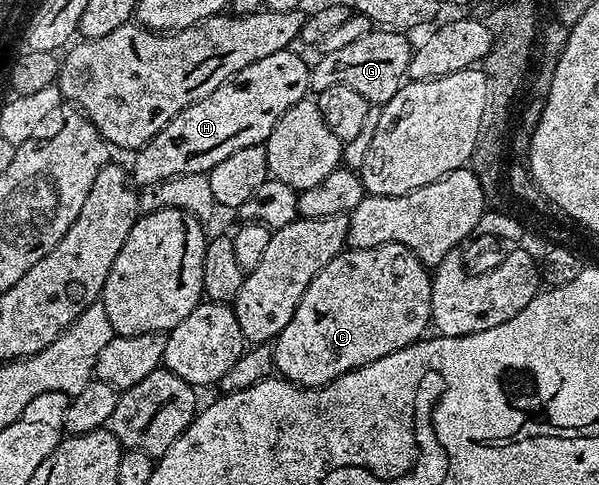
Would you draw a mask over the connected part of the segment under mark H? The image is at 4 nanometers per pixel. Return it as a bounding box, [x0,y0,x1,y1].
[131,50,311,186]

